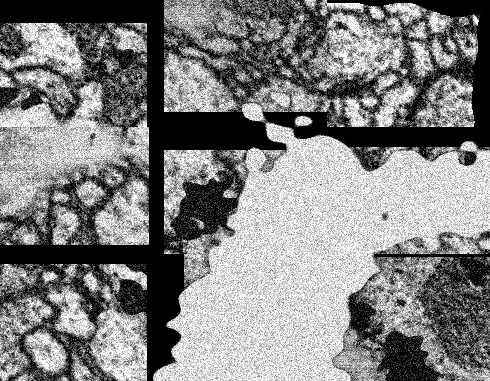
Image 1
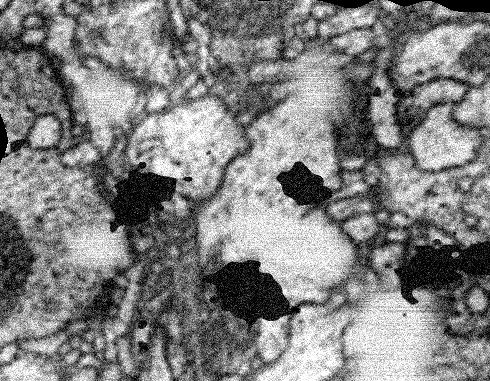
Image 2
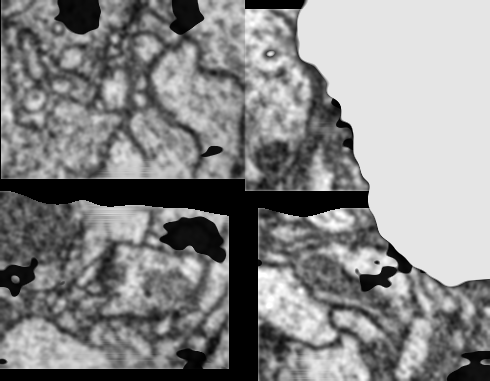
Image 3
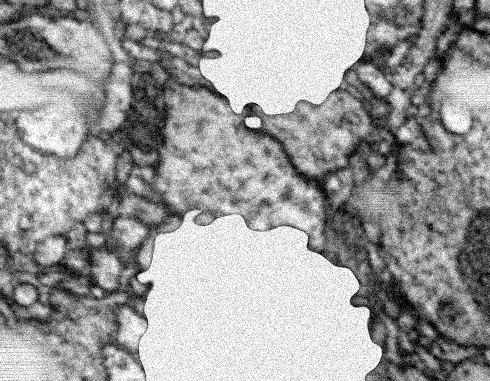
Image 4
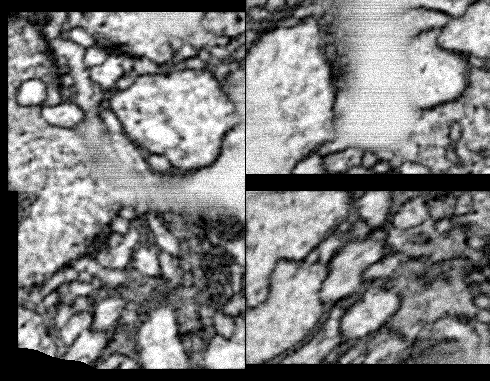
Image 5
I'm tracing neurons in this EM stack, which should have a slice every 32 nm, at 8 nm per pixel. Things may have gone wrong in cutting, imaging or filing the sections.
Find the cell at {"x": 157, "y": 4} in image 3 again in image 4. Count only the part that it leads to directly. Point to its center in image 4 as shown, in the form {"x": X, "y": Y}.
{"x": 140, "y": 182}

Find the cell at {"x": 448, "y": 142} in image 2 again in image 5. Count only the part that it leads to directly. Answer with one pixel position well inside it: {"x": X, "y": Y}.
{"x": 425, "y": 74}

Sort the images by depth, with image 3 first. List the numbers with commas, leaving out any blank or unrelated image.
3, 4, 2, 1, 5

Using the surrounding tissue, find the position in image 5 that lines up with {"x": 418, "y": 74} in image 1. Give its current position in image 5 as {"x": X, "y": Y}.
{"x": 50, "y": 27}

